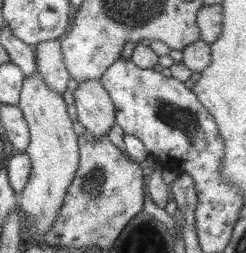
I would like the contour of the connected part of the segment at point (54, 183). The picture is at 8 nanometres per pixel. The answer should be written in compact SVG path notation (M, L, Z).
M40 71L25 77L17 105L29 127L30 143L25 149L31 161L31 172L26 186L18 198L18 207L26 214L26 220L34 234L44 236L53 229L61 213L64 197L74 179L79 165L79 145L72 128L72 119L66 111L63 95L54 93L42 79Z

